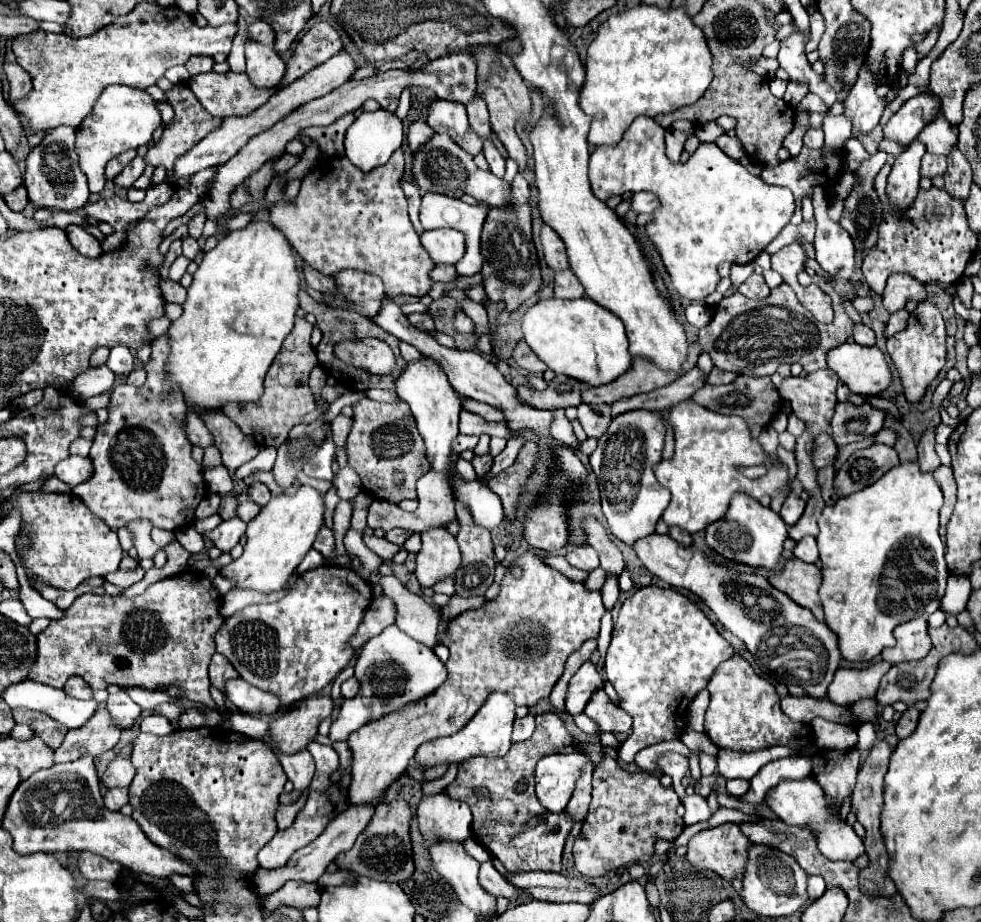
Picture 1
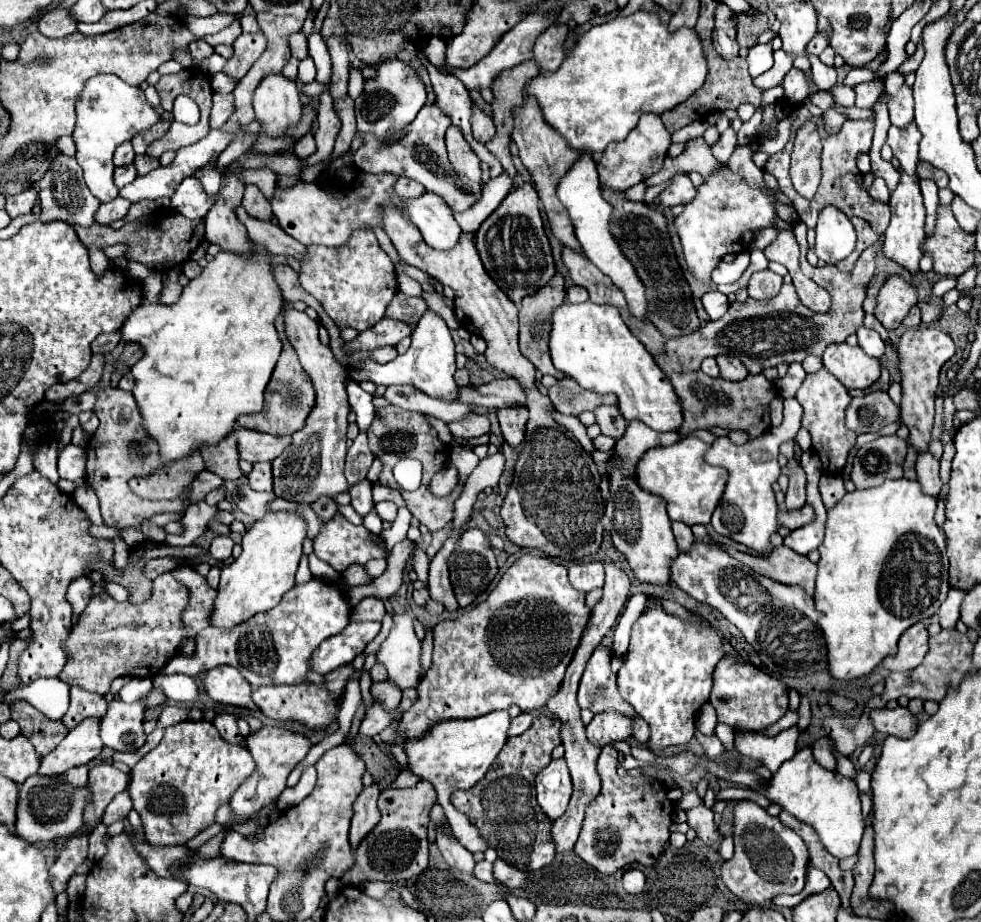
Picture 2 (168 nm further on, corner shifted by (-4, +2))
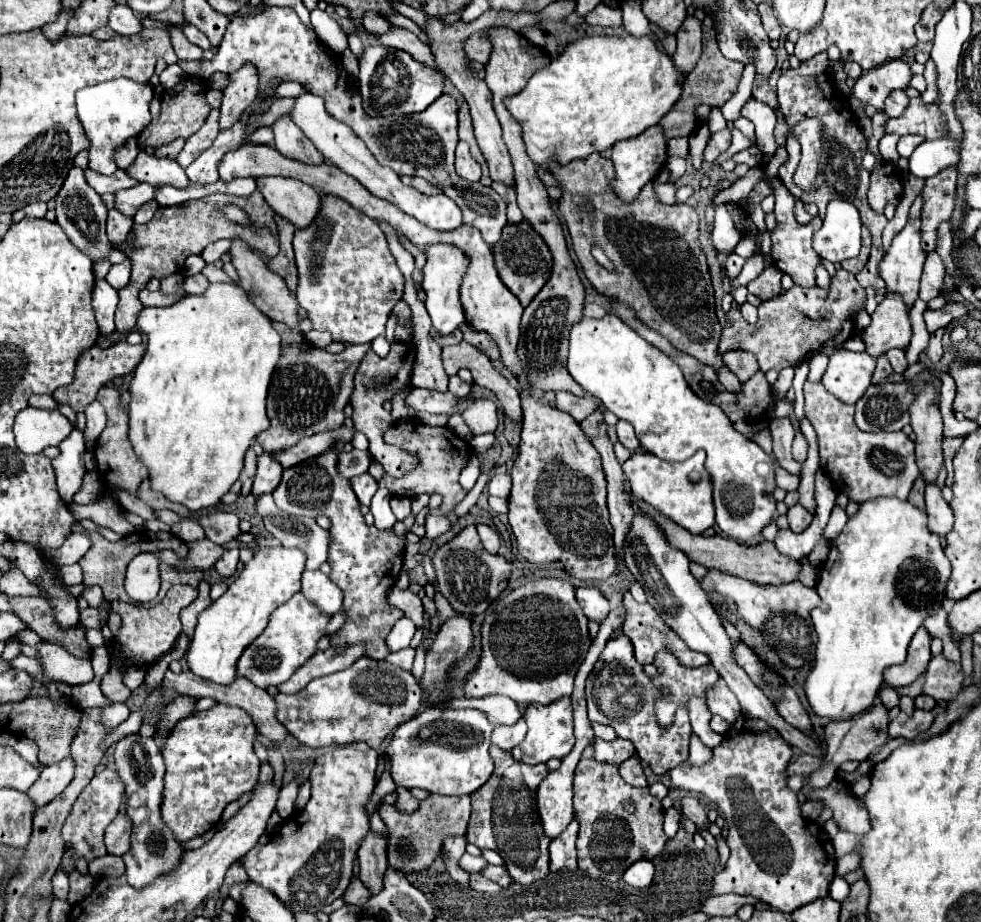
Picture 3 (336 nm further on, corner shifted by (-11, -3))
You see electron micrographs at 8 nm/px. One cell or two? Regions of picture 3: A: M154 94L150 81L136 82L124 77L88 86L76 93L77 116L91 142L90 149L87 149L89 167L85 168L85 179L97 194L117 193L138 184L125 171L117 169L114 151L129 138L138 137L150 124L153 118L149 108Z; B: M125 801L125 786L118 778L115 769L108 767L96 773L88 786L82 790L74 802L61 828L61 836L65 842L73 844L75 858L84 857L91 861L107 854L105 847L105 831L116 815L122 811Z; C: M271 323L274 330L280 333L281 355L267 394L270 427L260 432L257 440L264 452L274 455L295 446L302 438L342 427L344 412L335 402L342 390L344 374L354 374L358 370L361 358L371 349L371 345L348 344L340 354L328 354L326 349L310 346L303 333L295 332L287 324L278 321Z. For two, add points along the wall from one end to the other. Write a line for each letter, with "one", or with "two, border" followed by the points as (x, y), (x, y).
A: two, border (89, 167), (93, 171), (106, 175), (112, 174), (117, 169)
B: one
C: one

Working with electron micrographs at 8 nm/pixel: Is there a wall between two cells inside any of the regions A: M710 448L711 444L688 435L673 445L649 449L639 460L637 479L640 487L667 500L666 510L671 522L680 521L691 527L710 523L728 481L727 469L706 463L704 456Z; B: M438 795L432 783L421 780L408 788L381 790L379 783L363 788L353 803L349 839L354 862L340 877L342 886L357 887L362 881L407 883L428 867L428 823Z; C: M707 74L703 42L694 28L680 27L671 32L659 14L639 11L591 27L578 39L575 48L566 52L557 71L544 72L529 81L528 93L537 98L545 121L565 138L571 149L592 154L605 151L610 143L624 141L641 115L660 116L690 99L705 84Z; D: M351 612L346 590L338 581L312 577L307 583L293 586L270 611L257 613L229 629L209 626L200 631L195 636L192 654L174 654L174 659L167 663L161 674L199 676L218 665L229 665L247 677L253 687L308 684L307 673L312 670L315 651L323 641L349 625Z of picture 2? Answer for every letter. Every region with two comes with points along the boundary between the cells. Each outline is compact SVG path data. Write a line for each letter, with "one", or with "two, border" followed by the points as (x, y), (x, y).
A: one
B: two, border (381, 790), (377, 800), (379, 820), (352, 850)
C: one
D: one

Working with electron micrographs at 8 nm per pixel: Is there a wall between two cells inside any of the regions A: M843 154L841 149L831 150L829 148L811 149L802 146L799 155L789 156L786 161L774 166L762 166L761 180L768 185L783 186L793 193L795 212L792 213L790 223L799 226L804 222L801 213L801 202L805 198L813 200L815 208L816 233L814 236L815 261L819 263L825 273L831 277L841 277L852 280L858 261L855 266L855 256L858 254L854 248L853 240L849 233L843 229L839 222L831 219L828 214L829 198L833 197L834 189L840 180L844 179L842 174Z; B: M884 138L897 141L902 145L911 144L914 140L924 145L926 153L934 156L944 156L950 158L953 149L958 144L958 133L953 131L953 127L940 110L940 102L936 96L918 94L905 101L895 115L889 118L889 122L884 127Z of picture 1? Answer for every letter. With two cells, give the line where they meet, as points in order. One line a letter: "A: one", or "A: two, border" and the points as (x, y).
A: two, border (829, 197), (818, 186), (813, 191), (812, 198)
B: two, border (939, 110), (916, 135), (916, 139)

